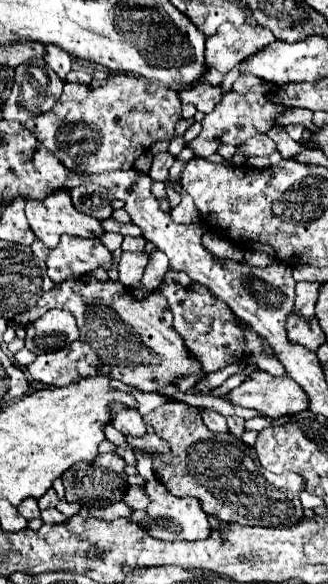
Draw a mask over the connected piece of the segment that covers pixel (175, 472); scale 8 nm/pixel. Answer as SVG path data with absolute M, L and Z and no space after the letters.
M183 401L167 403L149 413L145 423L151 423L155 433L171 445L171 453L153 455L153 471L173 495L201 499L203 511L225 523L285 527L303 517L299 501L303 479L295 473L273 475L263 469L255 449L239 437L211 433L201 421L199 409Z

